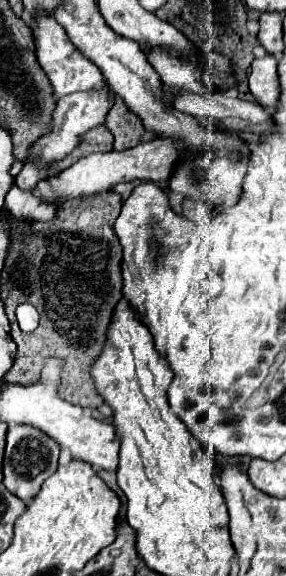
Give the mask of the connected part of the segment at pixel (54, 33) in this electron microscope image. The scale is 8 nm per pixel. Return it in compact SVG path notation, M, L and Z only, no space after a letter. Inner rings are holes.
M39 17L39 21L35 21L35 47L37 47L37 61L43 67L43 71L47 73L51 85L55 87L55 91L59 95L69 95L75 89L79 91L91 91L91 89L103 89L105 77L101 75L99 67L93 65L91 61L87 61L87 57L83 57L83 53L79 53L79 49L75 49L75 45L71 45L65 29L55 23L53 17Z

